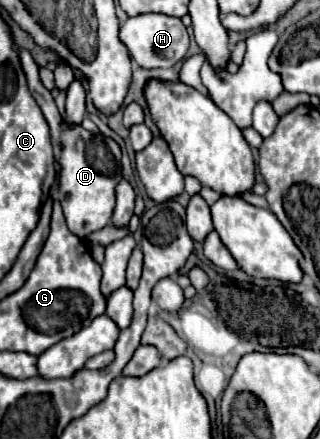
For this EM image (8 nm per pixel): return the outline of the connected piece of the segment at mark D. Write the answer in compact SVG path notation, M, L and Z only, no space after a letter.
M20 50L20 60L22 60L22 68L26 72L26 78L28 78L28 88L30 88L32 96L36 98L44 118L48 120L52 142L56 144L56 140L60 140L60 144L64 144L64 148L60 148L60 156L58 156L58 164L60 164L58 202L62 204L70 232L84 240L88 234L110 224L112 210L114 210L114 186L122 178L120 148L110 138L106 138L102 134L90 134L88 130L84 130L78 124L76 124L76 128L64 128L64 116L58 112L50 90L46 90L44 84L40 84L36 62L32 60L32 56L26 50Z

